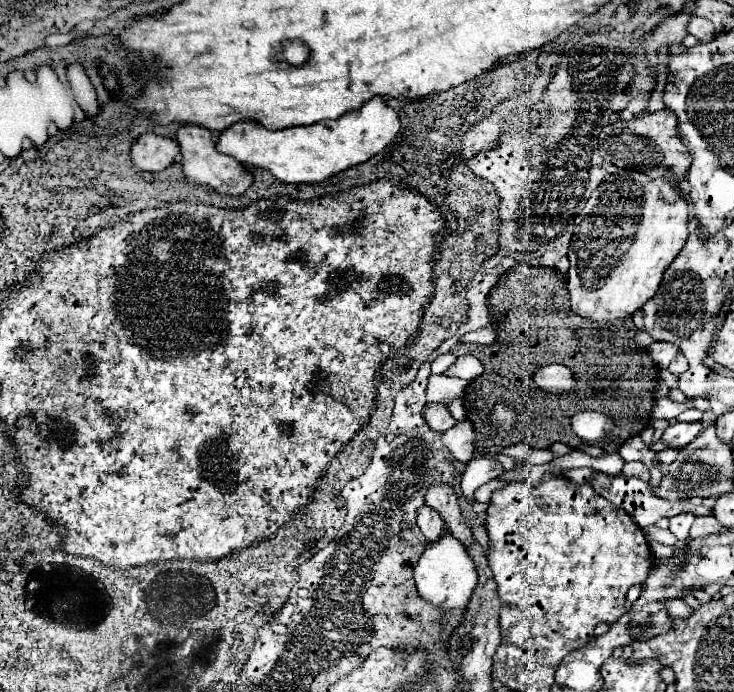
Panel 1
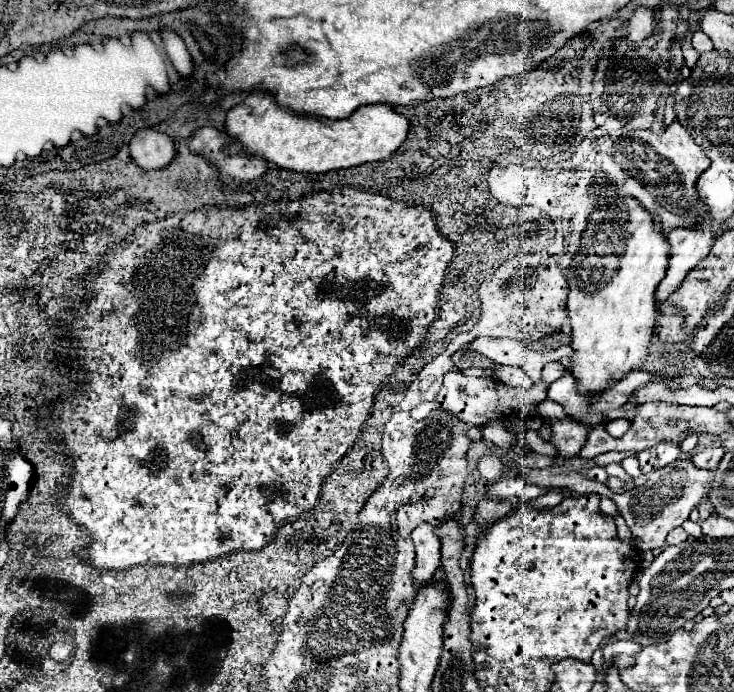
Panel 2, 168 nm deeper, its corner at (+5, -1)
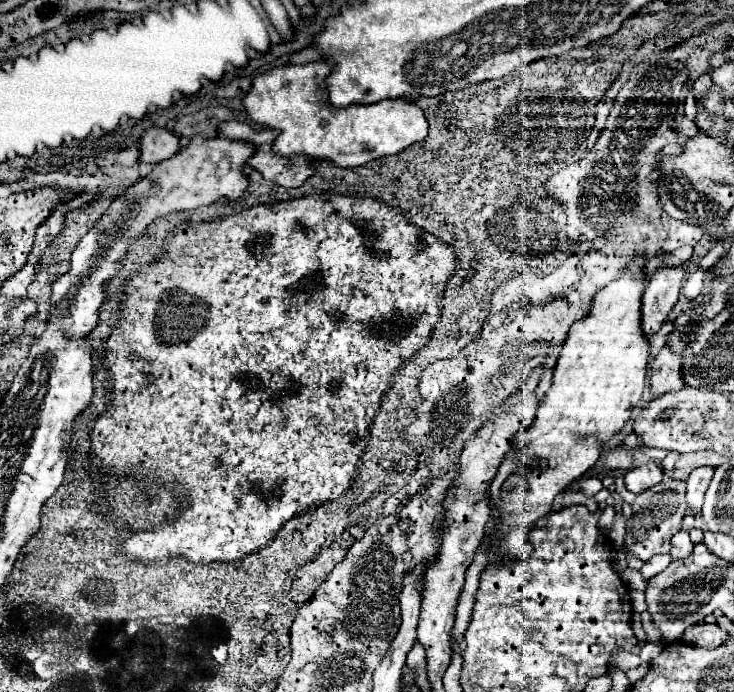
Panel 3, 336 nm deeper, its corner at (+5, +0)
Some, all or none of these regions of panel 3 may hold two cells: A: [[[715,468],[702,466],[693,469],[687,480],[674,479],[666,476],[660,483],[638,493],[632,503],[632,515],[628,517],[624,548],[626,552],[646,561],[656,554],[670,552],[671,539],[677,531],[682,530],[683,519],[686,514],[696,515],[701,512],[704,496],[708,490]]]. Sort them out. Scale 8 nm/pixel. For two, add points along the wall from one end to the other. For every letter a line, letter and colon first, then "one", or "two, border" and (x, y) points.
A: two, border (686, 480), (686, 497), (687, 513)

